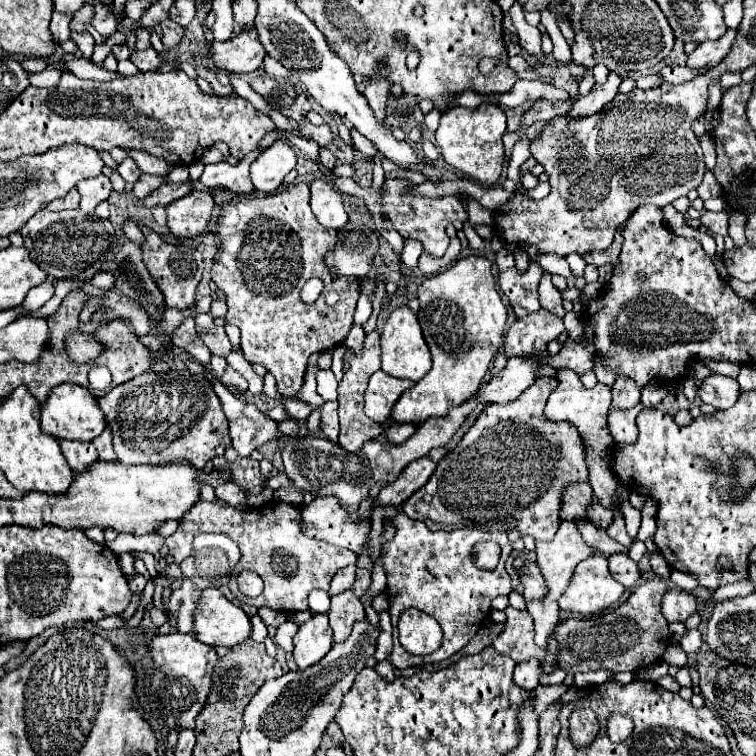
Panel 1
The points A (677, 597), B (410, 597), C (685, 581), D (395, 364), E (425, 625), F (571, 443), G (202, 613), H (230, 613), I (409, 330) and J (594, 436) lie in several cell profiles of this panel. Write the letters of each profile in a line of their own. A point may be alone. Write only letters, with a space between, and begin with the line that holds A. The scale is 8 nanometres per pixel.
A
B
C
D I
E
F
G H
J

